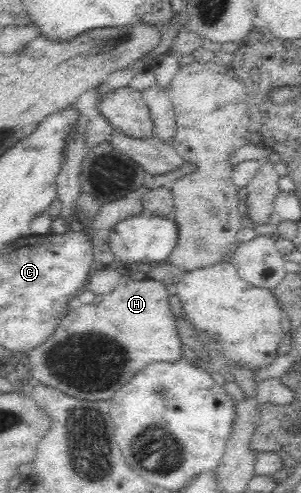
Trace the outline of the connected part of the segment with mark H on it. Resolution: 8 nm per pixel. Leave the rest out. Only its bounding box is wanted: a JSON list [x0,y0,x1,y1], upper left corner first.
[28,275,183,401]

